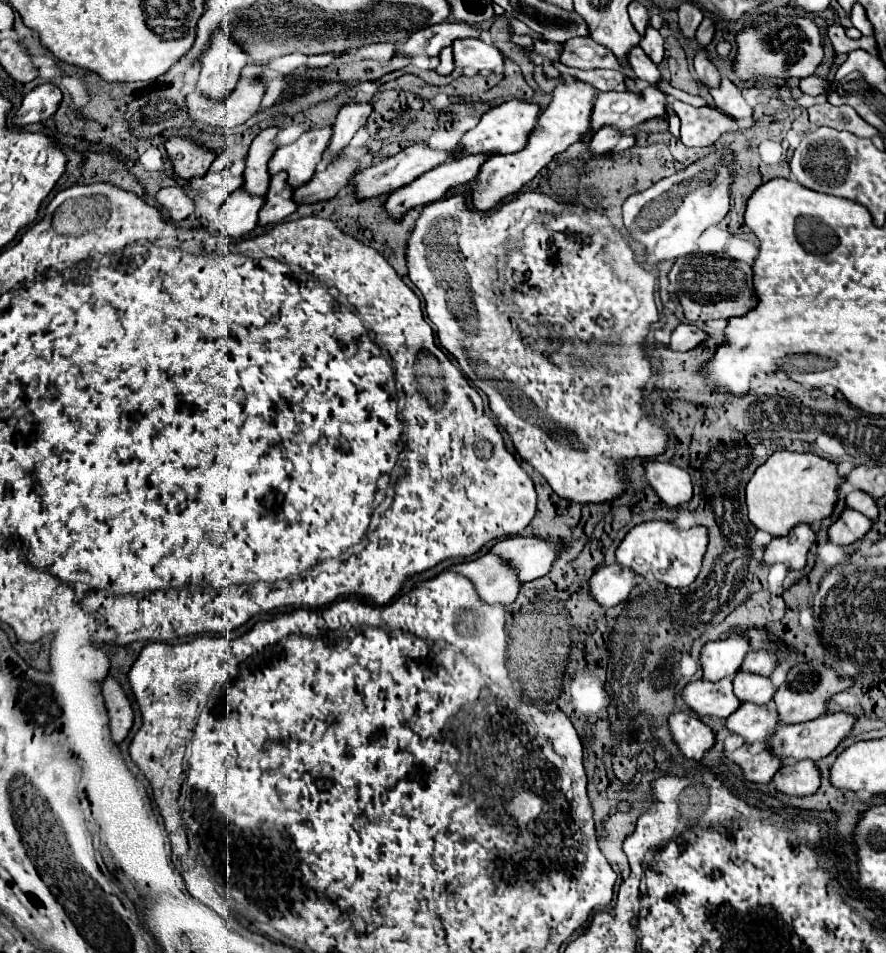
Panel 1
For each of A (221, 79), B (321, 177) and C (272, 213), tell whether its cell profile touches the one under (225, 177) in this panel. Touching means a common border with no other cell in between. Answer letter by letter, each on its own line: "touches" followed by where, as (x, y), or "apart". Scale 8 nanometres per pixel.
A: apart
B: apart
C: apart

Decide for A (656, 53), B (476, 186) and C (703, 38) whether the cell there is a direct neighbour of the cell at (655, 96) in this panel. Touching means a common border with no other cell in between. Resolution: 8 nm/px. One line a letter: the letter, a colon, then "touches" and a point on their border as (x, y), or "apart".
A: apart
B: touches (589, 123)
C: apart

